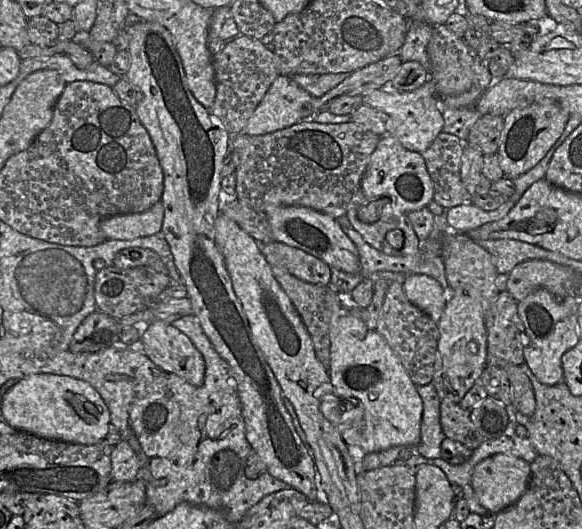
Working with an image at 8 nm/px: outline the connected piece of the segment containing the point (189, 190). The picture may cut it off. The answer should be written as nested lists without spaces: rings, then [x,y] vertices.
[[[140,20],[139,22],[133,24],[130,27],[125,28],[127,30],[127,34],[129,34],[129,45],[128,45],[128,52],[130,54],[130,68],[125,77],[139,92],[140,92],[140,99],[135,105],[136,113],[138,115],[138,118],[142,125],[145,127],[147,130],[152,143],[154,145],[155,151],[157,158],[159,160],[160,166],[163,171],[163,192],[161,196],[161,202],[163,205],[164,209],[164,214],[163,214],[163,223],[162,223],[162,228],[161,228],[161,233],[163,233],[165,240],[167,241],[171,254],[172,254],[172,260],[175,264],[175,267],[180,275],[181,282],[185,285],[187,289],[187,296],[192,305],[193,313],[192,315],[197,316],[200,325],[210,340],[212,346],[216,350],[216,352],[227,362],[229,365],[229,368],[231,370],[232,376],[235,380],[236,388],[237,388],[237,393],[239,396],[240,404],[241,404],[241,410],[242,410],[242,416],[244,419],[244,424],[245,424],[245,436],[247,441],[250,444],[251,451],[254,451],[258,454],[258,456],[263,460],[263,462],[266,464],[266,471],[271,474],[273,477],[276,479],[279,479],[286,484],[288,484],[291,488],[296,489],[297,491],[301,492],[309,501],[318,501],[319,498],[319,491],[316,488],[316,467],[314,464],[313,457],[310,452],[310,447],[306,448],[302,441],[300,440],[294,426],[291,420],[291,417],[287,410],[285,409],[284,403],[283,403],[283,395],[281,392],[281,388],[278,384],[278,381],[276,380],[275,375],[273,374],[271,368],[269,367],[268,363],[266,362],[261,350],[259,349],[256,341],[254,340],[254,337],[250,331],[249,323],[247,321],[247,318],[243,312],[242,306],[236,297],[230,275],[227,271],[226,265],[225,265],[225,260],[224,257],[216,243],[215,240],[215,220],[217,216],[220,213],[220,190],[221,190],[221,185],[220,185],[220,180],[221,180],[221,170],[223,166],[223,160],[224,157],[227,153],[231,152],[231,140],[232,137],[235,135],[229,134],[210,114],[209,110],[207,110],[204,106],[202,106],[193,96],[192,92],[190,91],[188,84],[187,84],[187,79],[185,75],[185,71],[183,69],[183,65],[181,62],[181,57],[175,47],[175,44],[173,42],[172,36],[170,32],[161,24],[157,22],[151,22],[151,21],[146,21],[146,20]]]

